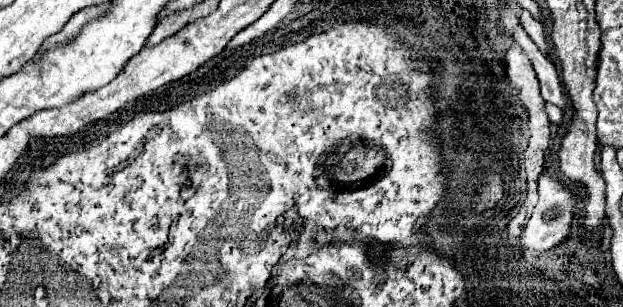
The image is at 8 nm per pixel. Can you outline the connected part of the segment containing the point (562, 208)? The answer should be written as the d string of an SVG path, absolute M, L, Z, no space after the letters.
M549 173L541 175L541 179L539 179L539 203L535 205L533 215L527 221L523 235L519 237L521 245L527 249L535 249L535 251L547 251L547 249L555 249L557 245L561 245L571 233L571 223L575 217L575 205L577 205L577 201L575 201L575 195L571 189L563 187Z

